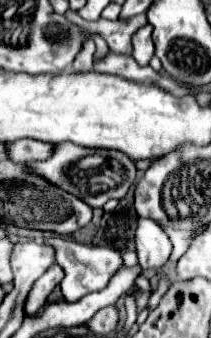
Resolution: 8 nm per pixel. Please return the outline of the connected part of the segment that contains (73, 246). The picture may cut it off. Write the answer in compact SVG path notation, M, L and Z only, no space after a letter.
M51 236L45 238L45 244L55 248L55 262L65 270L65 278L61 280L61 294L65 302L77 302L89 292L97 292L107 286L109 278L115 274L115 270L121 266L121 256L117 250L107 246L93 246L93 244L81 244L71 238Z

